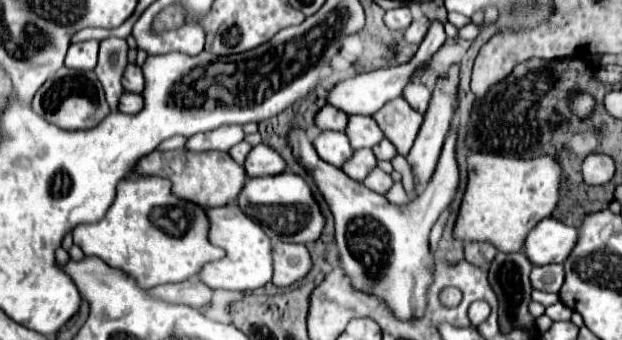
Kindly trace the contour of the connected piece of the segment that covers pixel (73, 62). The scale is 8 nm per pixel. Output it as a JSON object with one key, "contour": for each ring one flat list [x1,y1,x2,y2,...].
{"contour":[[86,40,72,44,66,54,66,66,74,70,94,70,98,60,98,40]]}

